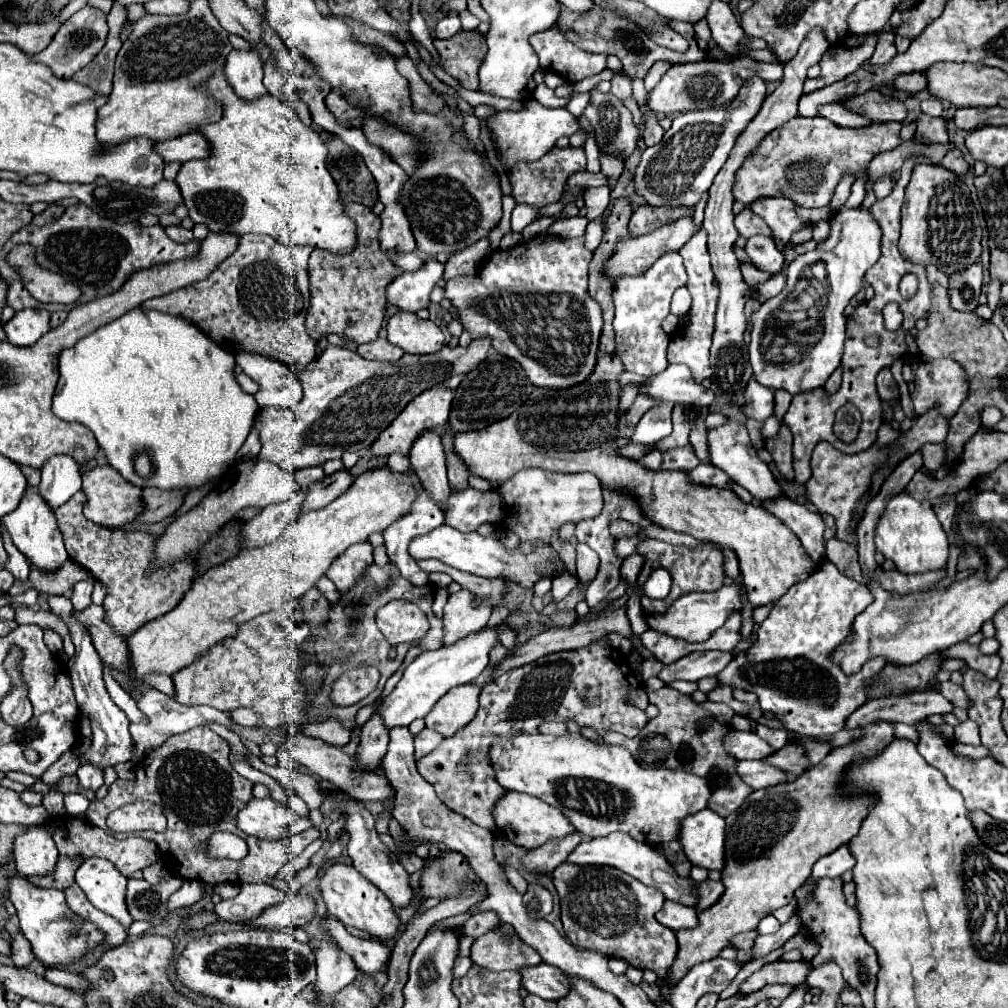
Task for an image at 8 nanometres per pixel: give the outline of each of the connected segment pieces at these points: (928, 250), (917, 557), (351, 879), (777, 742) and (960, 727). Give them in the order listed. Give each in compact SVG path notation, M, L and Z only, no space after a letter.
M918 163L912 171L912 179L906 187L906 201L902 205L902 237L898 243L902 257L918 265L932 263L950 275L978 261L982 251L980 241L982 227L966 183L942 165Z
M908 493L892 497L876 527L876 551L894 561L900 573L926 573L944 569L948 563L948 539L932 511L932 503L916 501Z
M330 863L330 865L322 867L318 889L320 889L320 895L326 903L328 913L334 915L340 923L364 929L370 935L376 935L380 939L388 939L396 933L400 921L392 909L392 903L388 901L388 897L384 893L378 891L376 885L372 885L372 881L368 881L352 865Z
M758 725L756 733L764 741L768 741L768 745L772 745L774 749L782 749L788 743L788 731L784 731L784 729L772 729L772 727L766 727L766 725Z
M972 719L960 721L954 727L954 739L964 745L980 745L980 735L978 735L978 725Z

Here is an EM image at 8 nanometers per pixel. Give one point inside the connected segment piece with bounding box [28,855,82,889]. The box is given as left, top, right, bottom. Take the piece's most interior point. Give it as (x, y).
(63, 875)

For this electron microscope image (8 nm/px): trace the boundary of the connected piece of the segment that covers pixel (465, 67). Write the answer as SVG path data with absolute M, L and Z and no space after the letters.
M460 31L452 39L434 39L444 71L458 79L464 89L478 89L478 65L486 55L484 37L478 31Z

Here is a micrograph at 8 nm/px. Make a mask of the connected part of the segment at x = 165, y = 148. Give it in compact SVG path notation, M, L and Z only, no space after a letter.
M186 133L180 137L174 137L170 141L162 141L154 145L154 151L160 153L160 157L168 161L190 161L190 159L200 159L208 157L208 143L200 133Z

